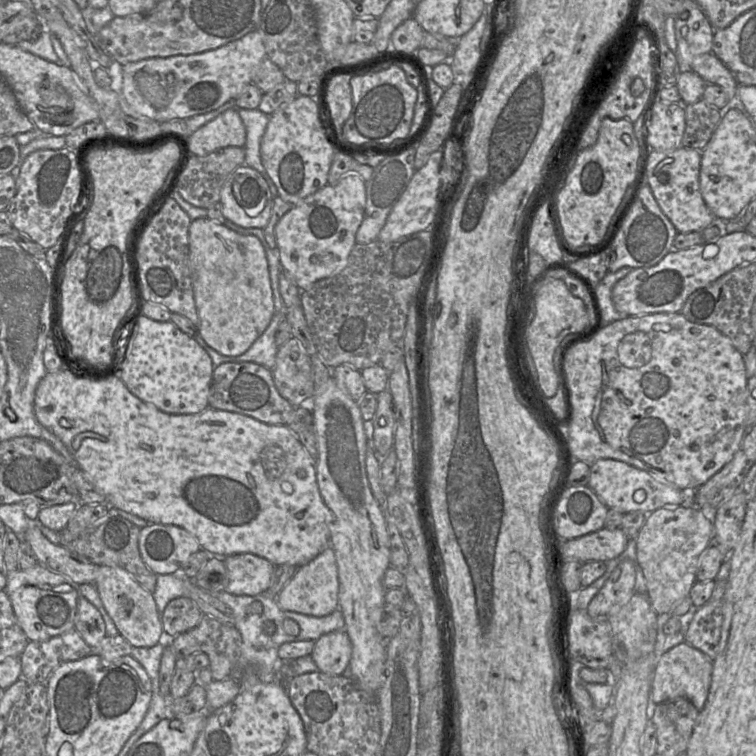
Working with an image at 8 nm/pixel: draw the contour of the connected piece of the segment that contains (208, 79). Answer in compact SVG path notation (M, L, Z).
M254 29L235 41L205 52L124 64L120 92L126 103L141 116L157 122L185 119L235 101L243 88L252 83L257 67L266 57L262 33Z

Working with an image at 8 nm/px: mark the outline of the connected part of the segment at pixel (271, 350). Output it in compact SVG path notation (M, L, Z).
M276 312L265 331L251 347L239 356L224 356L211 348L200 335L193 335L198 344L210 356L214 368L227 362L254 362L265 368L272 369L276 362L278 348L275 343L275 335L280 322L285 320L283 312Z

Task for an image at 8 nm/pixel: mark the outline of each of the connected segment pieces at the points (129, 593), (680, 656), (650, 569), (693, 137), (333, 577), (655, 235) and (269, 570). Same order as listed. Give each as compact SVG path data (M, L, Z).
M99 566L99 574L94 585L118 633L132 647L153 647L165 637L161 616L152 593L141 587L127 571L119 567Z
M682 642L667 652L659 659L650 689L652 705L678 698L686 698L699 710L706 705L711 685L713 661L704 653L687 642Z
M697 506L659 508L649 513L636 536L636 563L642 568L647 596L659 616L669 616L697 581L701 556L714 543L714 525Z
M700 100L685 106L686 128L682 147L702 152L721 121L719 108Z
M328 546L316 558L297 570L279 592L276 601L282 610L322 617L339 609L338 593L339 577L336 556L333 548Z
M645 172L630 201L622 210L615 223L612 234L602 251L609 251L609 271L616 272L622 267L651 267L658 264L668 253L673 251L677 229L659 207Z
M254 554L230 555L224 558L229 582L224 590L233 595L256 596L267 591L275 566Z

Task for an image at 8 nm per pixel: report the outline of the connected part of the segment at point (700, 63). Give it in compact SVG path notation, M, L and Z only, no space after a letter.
M712 52L697 56L690 69L708 84L722 87L730 99L737 94L739 84L730 70Z

